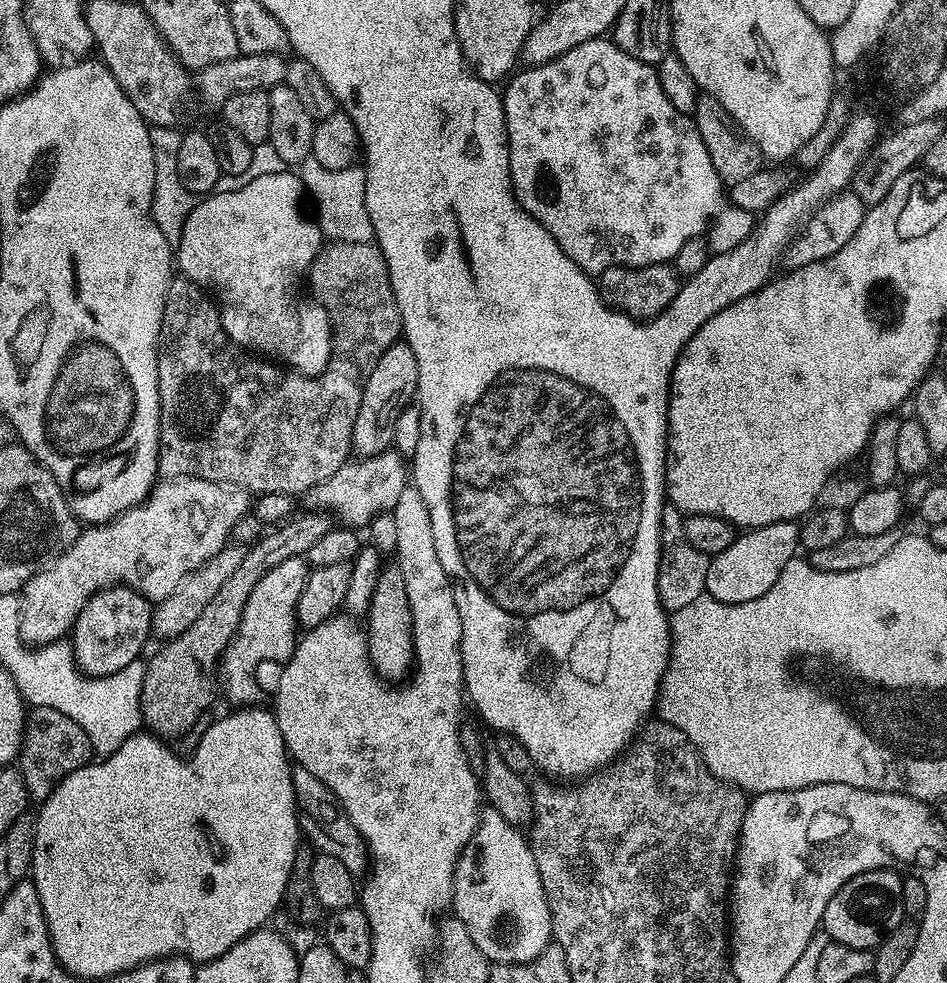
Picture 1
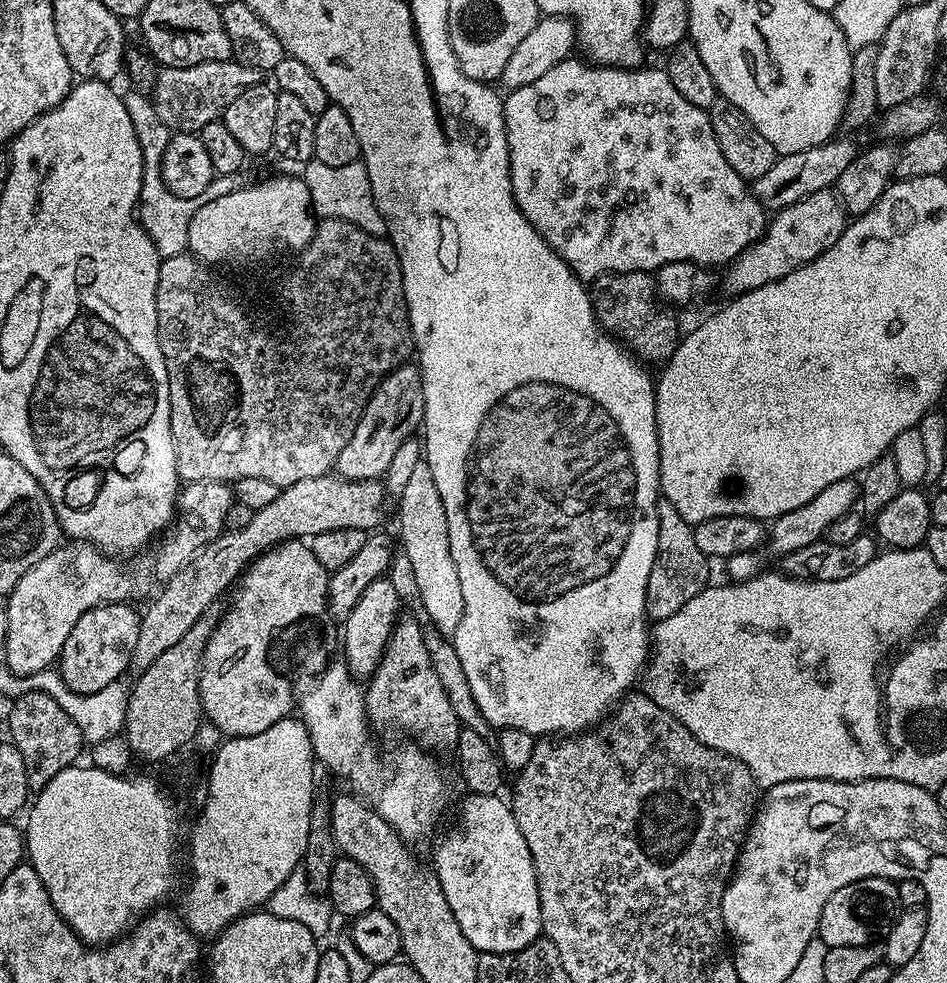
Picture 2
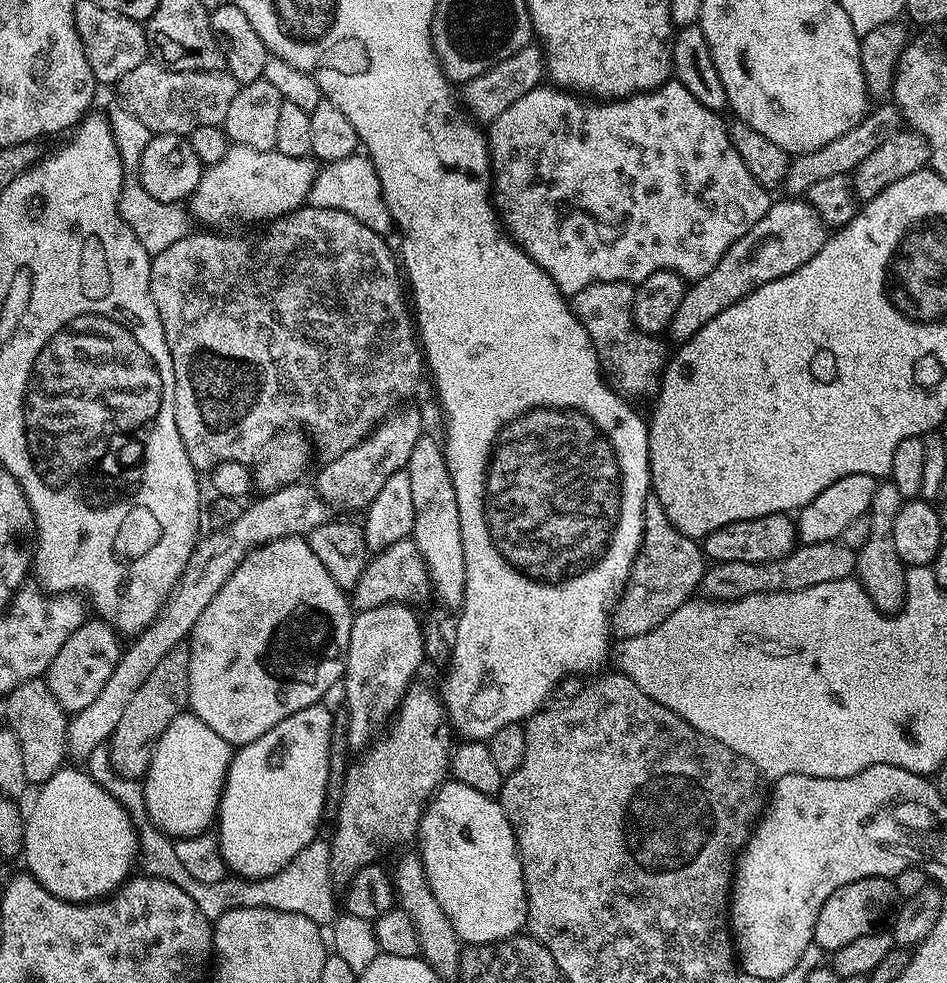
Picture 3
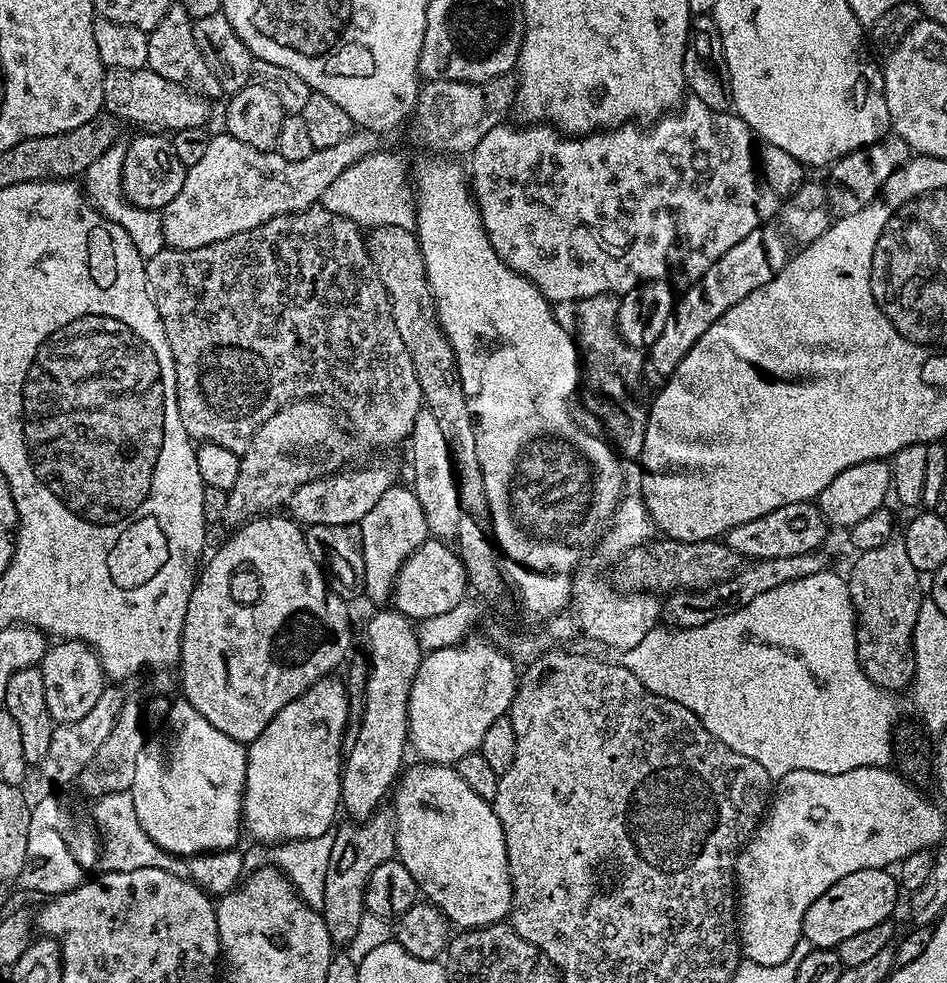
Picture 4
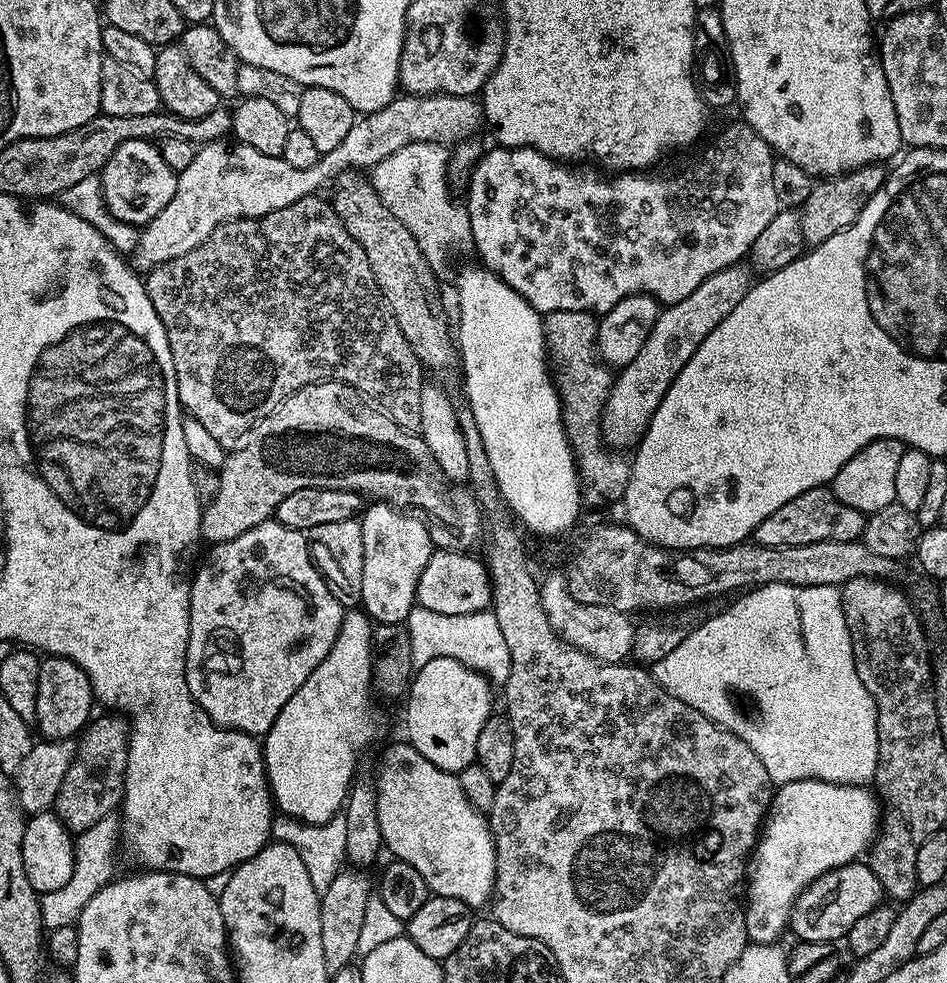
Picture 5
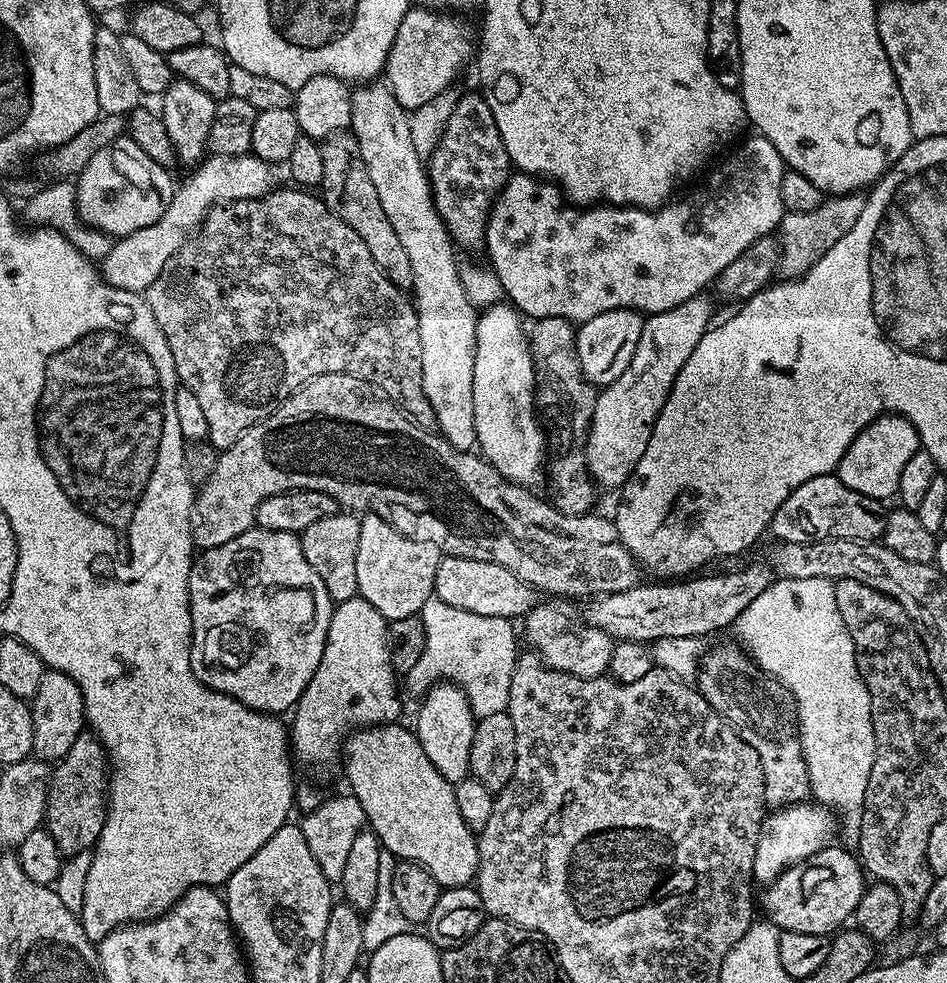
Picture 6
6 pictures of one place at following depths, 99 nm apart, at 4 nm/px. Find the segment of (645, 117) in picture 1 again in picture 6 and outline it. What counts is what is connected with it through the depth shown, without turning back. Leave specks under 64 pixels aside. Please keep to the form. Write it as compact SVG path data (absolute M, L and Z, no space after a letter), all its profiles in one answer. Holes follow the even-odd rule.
M752 134L752 137L709 178L708 184L702 185L697 192L690 193L685 200L676 198L655 210L631 206L580 207L569 202L557 185L539 176L512 174L504 181L490 205L488 223L484 229L483 247L488 248L488 256L492 259L490 268L494 273L495 283L498 282L504 287L505 294L509 296L505 297L512 307L525 317L532 316L531 318L541 320L547 316L560 316L564 320L583 322L615 308L634 308L641 314L665 312L690 298L701 295L705 291L704 287L707 284L709 287L716 277L723 274L726 266L734 262L734 258L738 258L751 244L758 242L758 238L773 235L779 229L780 220L785 213L782 202L782 182L785 171L785 162L778 154L778 150L774 150L774 142L770 142L765 136Z

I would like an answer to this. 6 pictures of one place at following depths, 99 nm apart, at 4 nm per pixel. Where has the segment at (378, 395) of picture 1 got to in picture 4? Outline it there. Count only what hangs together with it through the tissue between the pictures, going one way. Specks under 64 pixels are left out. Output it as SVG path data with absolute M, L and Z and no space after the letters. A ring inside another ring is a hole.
M388 464L351 468L338 471L333 476L323 476L314 482L306 482L306 486L298 486L286 505L291 519L301 526L359 524L362 518L366 518L366 514L370 514L371 508L378 503L378 498L382 498L382 494L386 494L386 490L390 490L398 480L395 470Z

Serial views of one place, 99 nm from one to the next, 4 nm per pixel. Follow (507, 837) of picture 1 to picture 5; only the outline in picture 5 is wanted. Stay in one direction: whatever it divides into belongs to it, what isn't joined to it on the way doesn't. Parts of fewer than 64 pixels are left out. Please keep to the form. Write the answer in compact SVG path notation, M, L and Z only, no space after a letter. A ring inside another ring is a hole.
M401 742L381 754L374 783L383 847L414 866L431 895L458 898L473 910L485 907L496 890L496 847L485 813L467 800L457 773L434 766L412 744Z

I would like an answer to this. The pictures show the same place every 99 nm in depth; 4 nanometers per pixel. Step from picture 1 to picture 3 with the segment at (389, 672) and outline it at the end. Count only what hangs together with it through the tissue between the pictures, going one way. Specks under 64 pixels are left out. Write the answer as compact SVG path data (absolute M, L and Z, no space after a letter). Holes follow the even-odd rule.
M413 682L412 685L406 690L406 694L402 698L400 707L396 709L395 716L391 717L390 723L392 724L388 728L388 733L379 740L379 738L373 739L371 743L363 749L364 752L360 757L353 759L348 766L348 773L345 778L345 789L342 793L342 800L340 809L337 812L337 816L334 819L334 825L336 829L333 830L332 836L330 835L330 874L332 875L332 883L336 886L347 885L349 880L352 880L356 871L360 868L364 868L367 864L377 863L378 857L376 856L380 852L380 848L384 848L387 844L400 844L403 840L408 840L417 835L420 830L420 819L424 813L424 809L429 800L432 799L432 795L440 789L440 785L445 780L449 779L449 759L450 759L450 745L448 746L448 732L450 736L450 725L448 723L448 717L444 710L444 701L440 699L437 689L431 688L428 684L420 684L421 682Z

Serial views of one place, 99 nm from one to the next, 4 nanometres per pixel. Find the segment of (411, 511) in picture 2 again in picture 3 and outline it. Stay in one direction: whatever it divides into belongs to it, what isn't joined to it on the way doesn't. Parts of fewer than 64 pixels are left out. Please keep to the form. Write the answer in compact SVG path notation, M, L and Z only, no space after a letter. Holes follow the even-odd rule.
M425 434L414 442L410 462L406 469L410 474L410 487L414 497L414 526L411 539L418 546L428 567L435 599L440 599L446 607L459 610L464 604L466 566L462 554L462 534L458 522L458 502L454 498L454 482L446 466L441 441L431 434Z

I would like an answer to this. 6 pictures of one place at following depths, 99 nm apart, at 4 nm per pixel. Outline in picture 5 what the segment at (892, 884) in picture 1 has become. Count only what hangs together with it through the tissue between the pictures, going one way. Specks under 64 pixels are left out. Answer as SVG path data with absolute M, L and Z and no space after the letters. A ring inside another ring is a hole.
M853 862L843 864L834 870L830 870L826 874L822 874L813 884L809 884L804 889L803 894L794 902L792 907L792 919L790 921L791 935L796 935L797 941L803 942L840 942L845 939L850 930L850 926L854 926L854 922L858 922L858 918L864 917L865 914L870 914L870 910L881 907L880 900L886 892L885 885L880 883L880 880L874 874L874 870L868 867L864 862Z

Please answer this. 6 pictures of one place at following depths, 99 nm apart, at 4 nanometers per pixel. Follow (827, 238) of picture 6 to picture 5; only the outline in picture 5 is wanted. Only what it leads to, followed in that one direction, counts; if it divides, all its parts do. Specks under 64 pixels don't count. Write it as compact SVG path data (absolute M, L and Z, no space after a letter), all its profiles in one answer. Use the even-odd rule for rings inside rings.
M883 163L867 164L845 172L843 176L829 176L813 183L809 197L799 209L800 222L804 225L804 243L815 246L826 242L826 238L834 238L846 226L850 226L858 218L858 214L870 202L870 198L884 185L886 168Z

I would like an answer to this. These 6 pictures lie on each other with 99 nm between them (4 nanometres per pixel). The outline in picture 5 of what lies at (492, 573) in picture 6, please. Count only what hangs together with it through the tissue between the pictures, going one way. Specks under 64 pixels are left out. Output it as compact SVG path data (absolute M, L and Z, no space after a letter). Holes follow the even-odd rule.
M433 551L430 562L426 562L426 570L422 570L422 578L418 578L416 604L426 610L434 610L434 614L474 614L485 611L492 603L492 580L488 576L483 559L472 557L468 552Z

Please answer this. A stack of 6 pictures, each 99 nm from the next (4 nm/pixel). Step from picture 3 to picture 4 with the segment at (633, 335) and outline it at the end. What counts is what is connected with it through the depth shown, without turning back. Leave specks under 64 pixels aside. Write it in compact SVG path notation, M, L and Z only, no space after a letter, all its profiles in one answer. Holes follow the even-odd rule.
M594 294L590 298L552 304L552 313L558 326L562 326L580 353L579 393L584 407L602 422L619 455L625 461L635 461L646 438L650 407L649 393L644 393L646 356L641 349L630 346L620 336L620 331L616 328L619 305L620 301L615 295Z

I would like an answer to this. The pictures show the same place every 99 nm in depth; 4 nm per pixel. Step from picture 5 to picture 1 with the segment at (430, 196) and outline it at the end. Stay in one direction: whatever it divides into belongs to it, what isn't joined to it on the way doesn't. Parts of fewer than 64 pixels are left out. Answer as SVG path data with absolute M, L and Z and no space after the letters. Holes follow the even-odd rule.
M310 155L298 165L298 175L304 183L305 193L310 197L310 204L312 200L316 207L314 219L329 241L373 243L374 226L370 226L370 214L366 210L366 178L363 167L326 170Z

